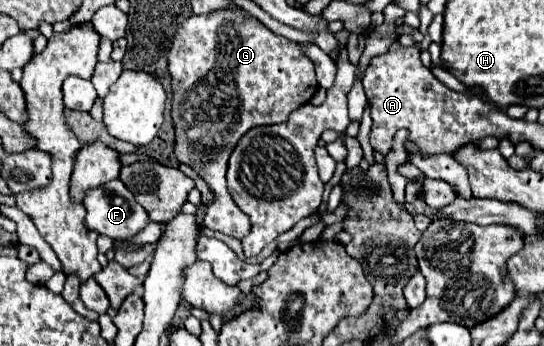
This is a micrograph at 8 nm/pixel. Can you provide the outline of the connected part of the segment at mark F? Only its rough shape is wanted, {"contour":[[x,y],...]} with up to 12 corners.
{"contour":[[118,178],[84,196],[86,226],[126,242],[148,224]]}

